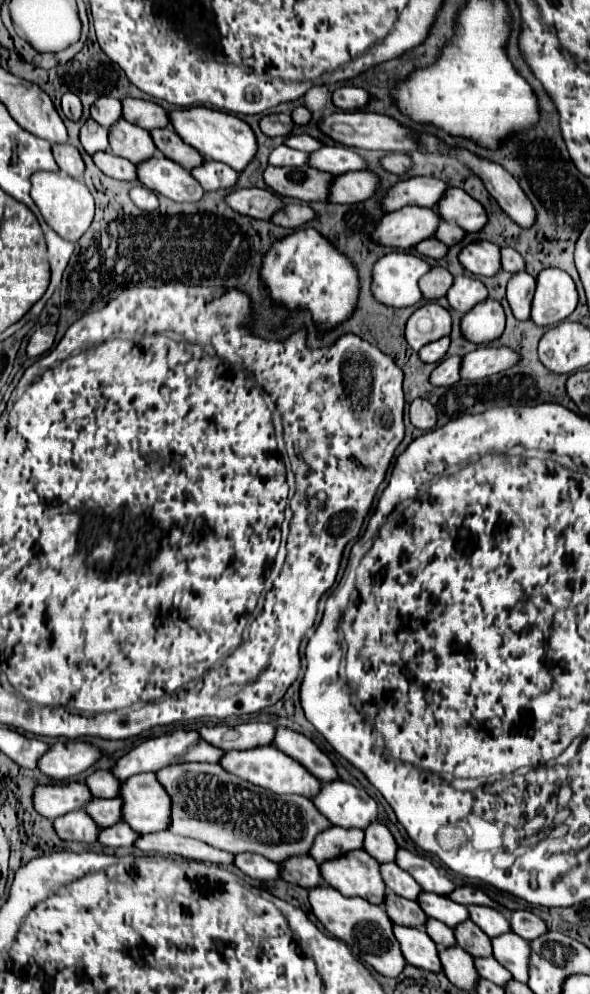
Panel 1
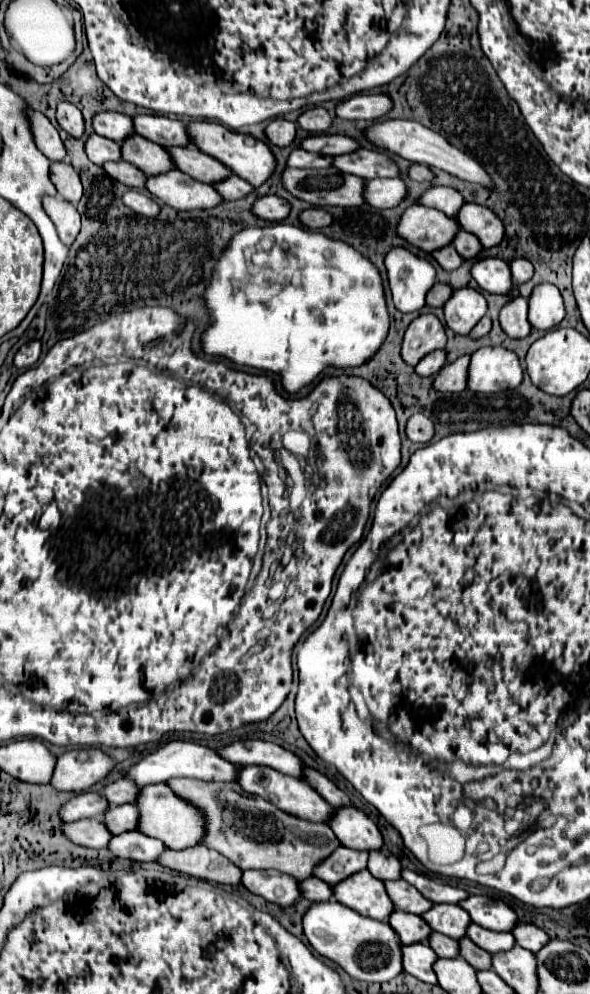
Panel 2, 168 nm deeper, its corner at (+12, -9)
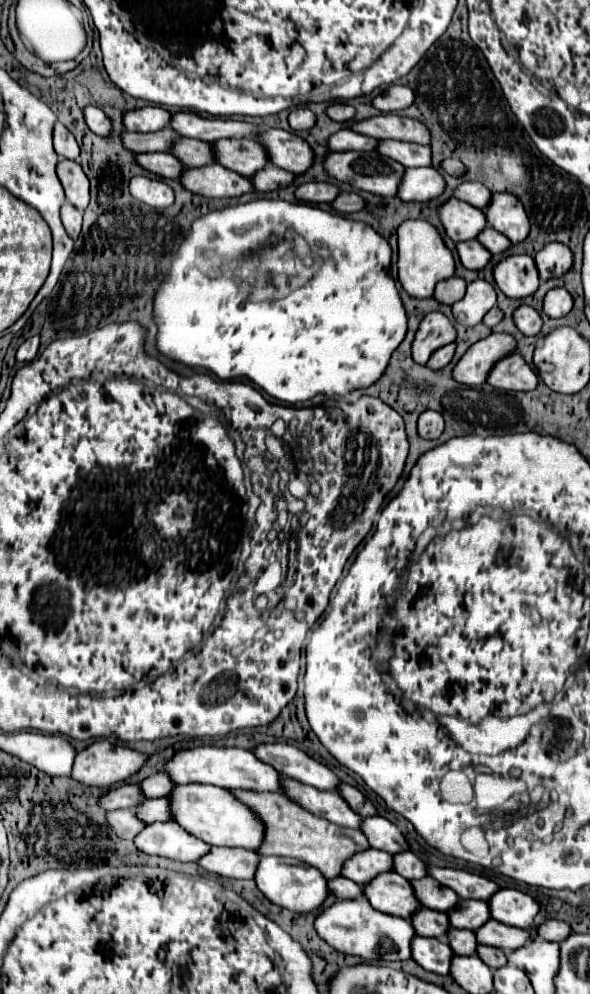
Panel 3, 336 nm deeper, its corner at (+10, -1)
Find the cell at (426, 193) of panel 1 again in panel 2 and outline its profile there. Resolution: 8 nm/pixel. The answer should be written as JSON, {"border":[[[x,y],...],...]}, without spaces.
{"border":[[[428,187],[418,199],[418,205],[444,211],[444,215],[452,215],[452,217],[458,213],[462,203],[464,203],[462,195],[452,187]]]}

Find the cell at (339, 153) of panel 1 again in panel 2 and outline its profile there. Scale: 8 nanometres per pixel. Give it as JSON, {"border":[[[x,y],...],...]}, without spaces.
{"border":[[[358,149],[352,153],[344,153],[334,157],[332,167],[340,173],[376,179],[376,177],[398,177],[398,167],[390,161],[386,153],[376,149]]]}

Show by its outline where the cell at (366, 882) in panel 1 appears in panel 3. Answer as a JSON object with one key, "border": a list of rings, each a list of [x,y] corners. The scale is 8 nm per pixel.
{"border":[[[398,873],[378,875],[374,881],[364,885],[364,895],[374,909],[402,919],[410,919],[414,911],[420,909],[412,883]]]}

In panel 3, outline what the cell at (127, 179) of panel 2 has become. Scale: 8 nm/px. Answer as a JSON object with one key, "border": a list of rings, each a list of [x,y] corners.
{"border":[[[140,153],[136,155],[138,163],[142,167],[146,167],[148,171],[152,171],[158,177],[170,177],[170,179],[178,179],[182,177],[182,173],[188,169],[176,155],[172,153]]]}

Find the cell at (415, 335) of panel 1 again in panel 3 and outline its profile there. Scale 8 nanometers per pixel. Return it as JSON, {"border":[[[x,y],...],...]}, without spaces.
{"border":[[[428,313],[420,323],[416,339],[412,343],[412,359],[426,365],[430,355],[448,343],[456,341],[456,329],[444,313]]]}

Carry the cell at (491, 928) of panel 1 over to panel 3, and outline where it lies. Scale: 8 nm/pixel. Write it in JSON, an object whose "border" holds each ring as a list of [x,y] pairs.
{"border":[[[490,919],[486,925],[482,925],[476,931],[478,943],[480,945],[490,945],[490,947],[498,947],[506,953],[526,945],[526,941],[530,939],[528,931],[522,931],[520,927],[510,927],[504,923],[498,923],[496,919]]]}

